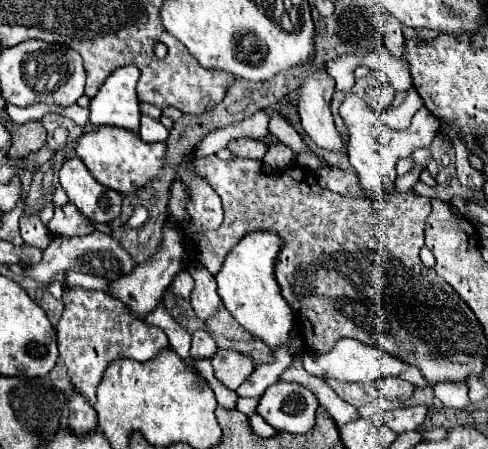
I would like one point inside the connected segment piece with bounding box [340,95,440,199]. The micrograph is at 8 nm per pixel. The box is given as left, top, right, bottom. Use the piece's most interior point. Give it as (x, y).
(374, 149)

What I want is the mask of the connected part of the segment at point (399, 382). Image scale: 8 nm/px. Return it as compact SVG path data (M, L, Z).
M382 377L376 381L376 385L386 399L398 399L402 395L414 393L414 385L406 383L404 379L398 379L398 377Z

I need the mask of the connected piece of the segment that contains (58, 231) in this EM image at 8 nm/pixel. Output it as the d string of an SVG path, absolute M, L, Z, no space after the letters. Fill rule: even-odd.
M68 205L68 207L56 207L54 211L54 217L52 221L48 223L48 231L54 233L54 235L88 235L92 233L92 225L90 221L80 213L76 211L76 207Z

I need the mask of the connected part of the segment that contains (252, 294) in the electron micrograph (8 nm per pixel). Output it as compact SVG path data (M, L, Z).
M250 231L246 233L240 243L226 255L220 273L216 275L218 295L224 307L232 313L232 317L254 337L266 341L270 347L288 345L290 353L302 349L302 341L292 343L288 339L290 331L294 329L294 311L290 309L288 301L282 297L278 281L274 277L274 259L278 257L282 247L282 239L270 231Z

